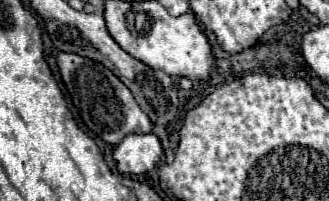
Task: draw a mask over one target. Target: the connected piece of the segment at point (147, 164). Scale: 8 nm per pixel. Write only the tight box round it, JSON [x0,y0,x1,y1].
[114,134,162,176]

